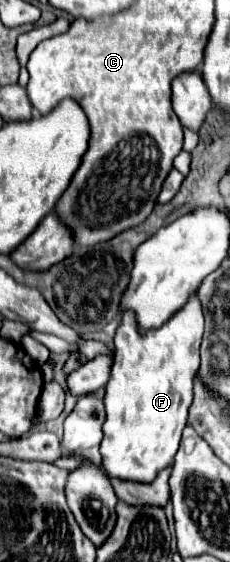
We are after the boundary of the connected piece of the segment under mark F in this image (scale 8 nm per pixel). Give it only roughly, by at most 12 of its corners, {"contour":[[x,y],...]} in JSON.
{"contour":[[203,311],[115,333],[101,465],[153,483],[173,463]]}

